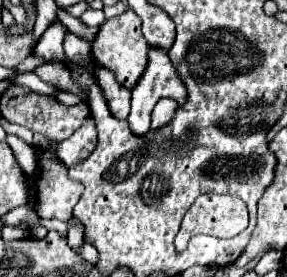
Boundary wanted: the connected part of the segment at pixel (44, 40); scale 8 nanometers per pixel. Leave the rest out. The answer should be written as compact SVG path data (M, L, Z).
M61 21L51 23L47 27L47 31L41 35L41 39L39 39L37 47L35 47L35 53L39 57L45 57L47 61L59 61L59 63L65 63L69 69L73 69L69 59L63 53L63 37L65 37L65 33L67 33L67 27Z

